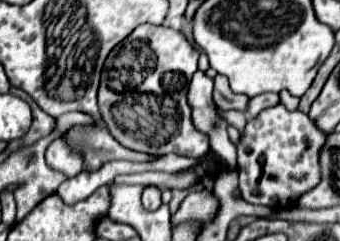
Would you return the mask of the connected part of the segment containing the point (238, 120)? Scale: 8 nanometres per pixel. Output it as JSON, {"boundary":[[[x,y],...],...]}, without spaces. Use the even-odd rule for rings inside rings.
{"boundary":[[[230,110],[230,112],[220,112],[226,120],[228,120],[228,124],[232,124],[232,126],[236,126],[238,130],[244,130],[244,126],[246,126],[246,120],[244,120],[244,112],[236,112],[236,110]]]}

